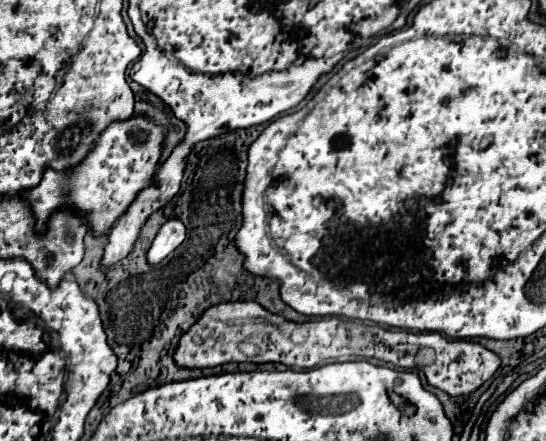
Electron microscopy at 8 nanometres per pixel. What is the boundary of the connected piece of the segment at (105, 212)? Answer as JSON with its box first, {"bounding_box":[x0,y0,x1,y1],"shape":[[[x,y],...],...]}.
{"bounding_box":[21,116,165,238],"shape":[[[131,116],[127,120],[111,122],[77,166],[65,170],[45,168],[41,182],[35,188],[21,192],[21,198],[31,206],[35,232],[45,234],[51,216],[55,212],[69,210],[83,220],[93,238],[107,236],[113,224],[127,212],[129,204],[135,202],[139,192],[157,184],[155,176],[161,166],[159,158],[165,138],[165,126],[155,124],[149,116]]]}

